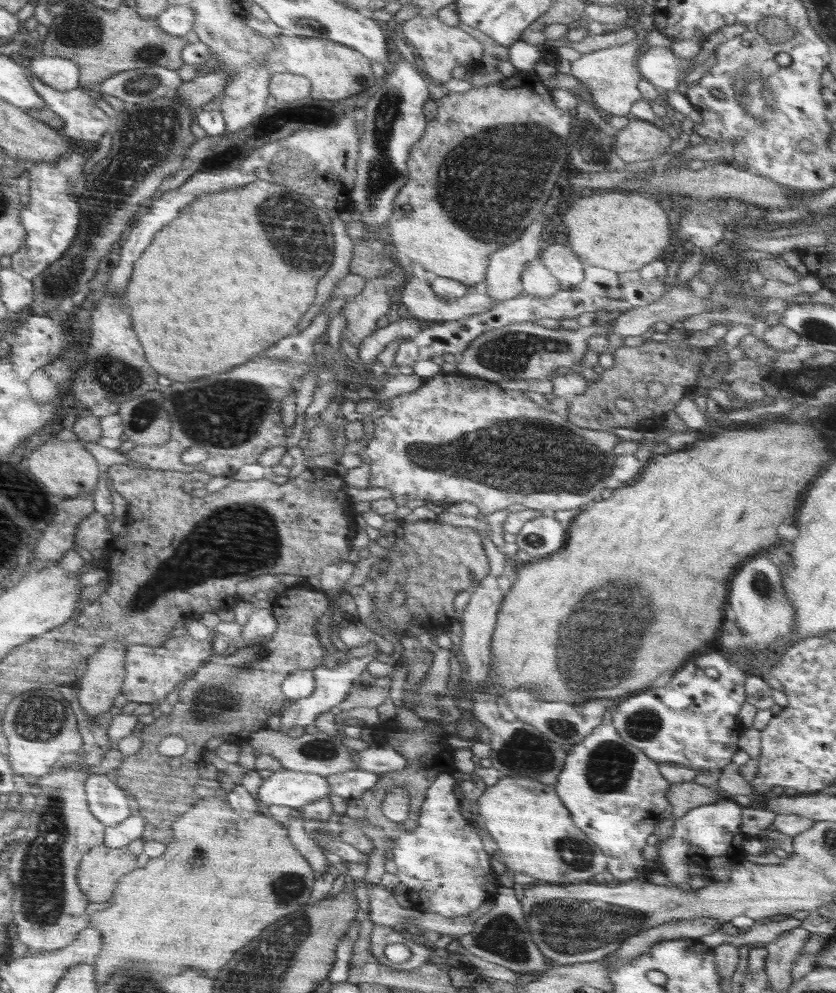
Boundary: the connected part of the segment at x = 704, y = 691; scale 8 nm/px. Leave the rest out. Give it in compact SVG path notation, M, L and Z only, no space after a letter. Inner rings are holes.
M708 652L678 670L666 686L649 688L629 695L616 706L614 726L628 744L639 748L648 758L657 763L684 765L697 772L694 781L702 786L719 790L718 779L725 766L739 750L742 728L736 715L746 702L744 683L747 672L732 665L720 652Z

